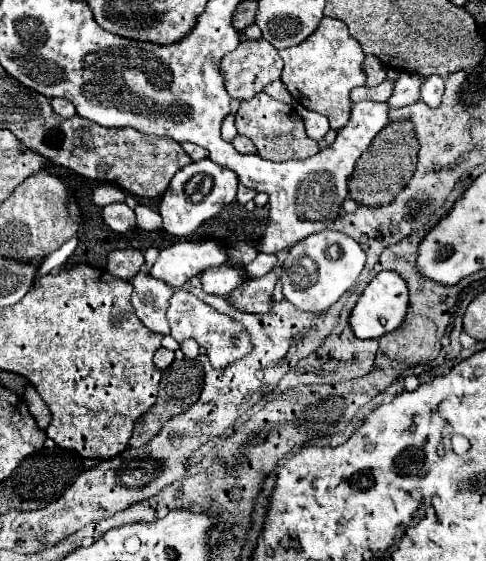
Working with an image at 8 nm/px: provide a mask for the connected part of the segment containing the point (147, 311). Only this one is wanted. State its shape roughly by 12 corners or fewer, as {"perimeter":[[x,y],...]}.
{"perimeter":[[138,272],[130,304],[152,332],[170,334],[166,306],[174,290]]}

